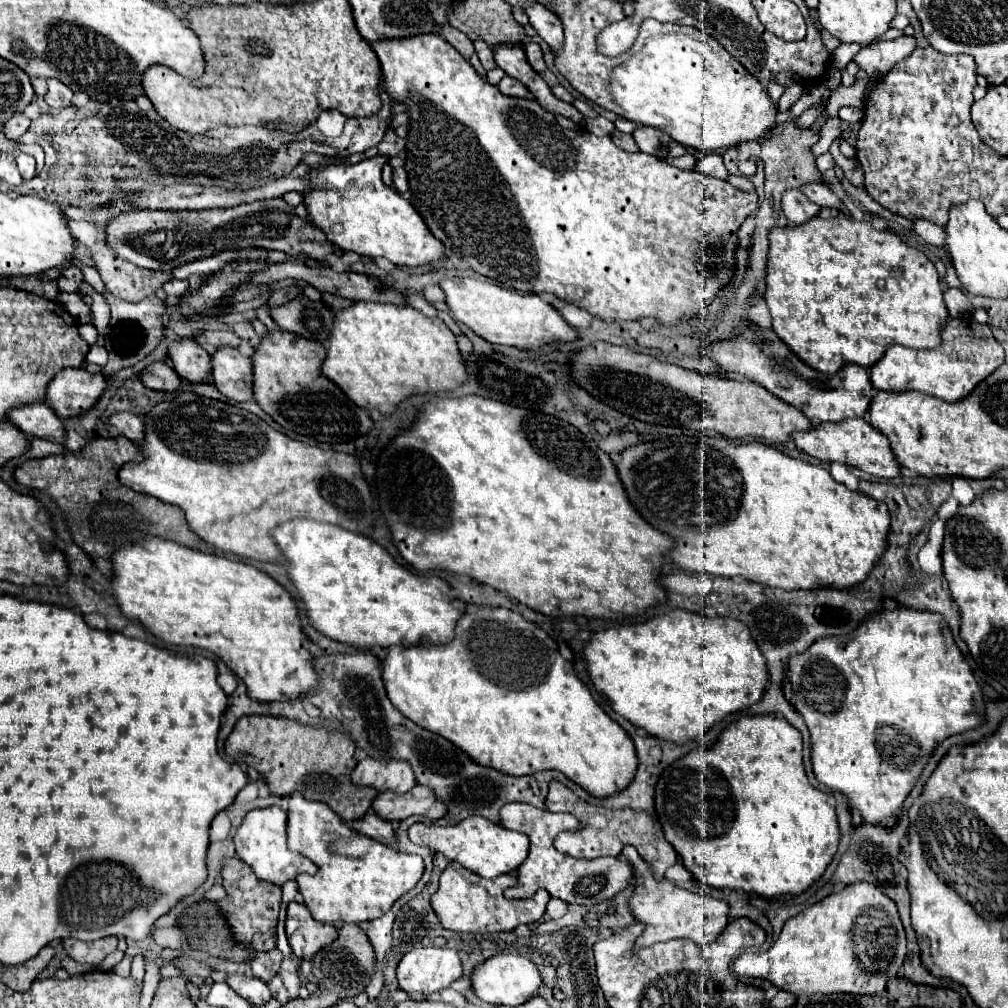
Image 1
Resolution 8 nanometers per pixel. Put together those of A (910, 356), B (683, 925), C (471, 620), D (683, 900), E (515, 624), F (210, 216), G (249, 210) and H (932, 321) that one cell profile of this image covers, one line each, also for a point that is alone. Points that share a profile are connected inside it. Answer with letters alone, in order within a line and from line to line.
A
B D
C E
F G
H

